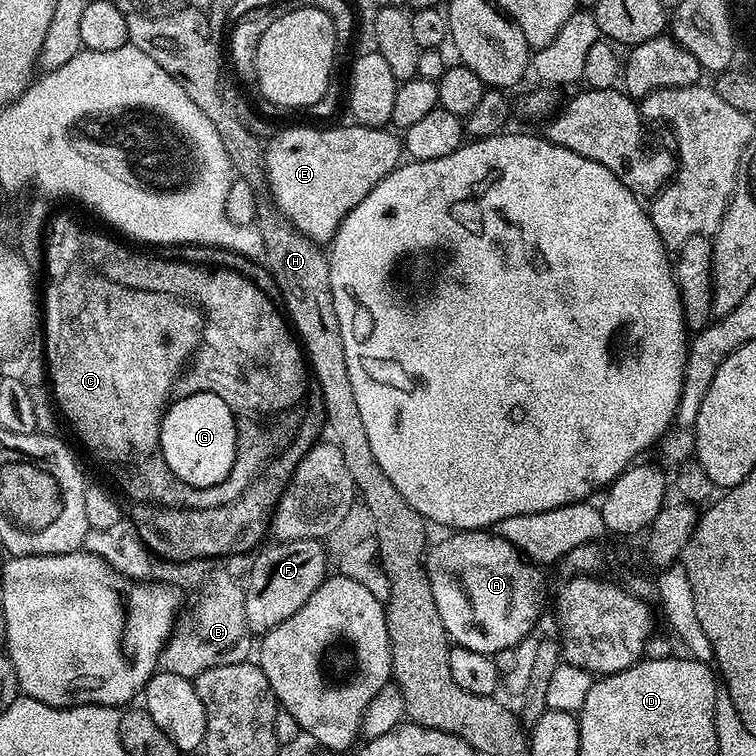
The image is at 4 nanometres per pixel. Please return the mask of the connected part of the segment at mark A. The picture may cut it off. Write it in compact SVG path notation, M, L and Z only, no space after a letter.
M456 530L427 549L426 565L434 603L453 645L492 656L515 648L518 642L533 635L532 627L544 600L544 576L540 573L543 571L510 542L493 536L488 530Z

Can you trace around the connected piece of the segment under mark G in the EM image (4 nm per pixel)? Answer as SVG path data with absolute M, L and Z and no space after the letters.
M191 392L169 403L161 418L161 450L167 466L184 486L195 490L226 479L234 466L237 421L218 394Z

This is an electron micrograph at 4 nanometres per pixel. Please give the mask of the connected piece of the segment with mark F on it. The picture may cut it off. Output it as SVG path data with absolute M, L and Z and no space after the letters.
M285 540L271 543L265 543L251 557L252 569L248 572L248 580L246 579L246 622L248 629L254 634L274 630L274 626L286 622L290 614L302 610L306 598L310 598L310 594L318 590L318 586L330 572L328 556L323 548L325 545L321 541Z

